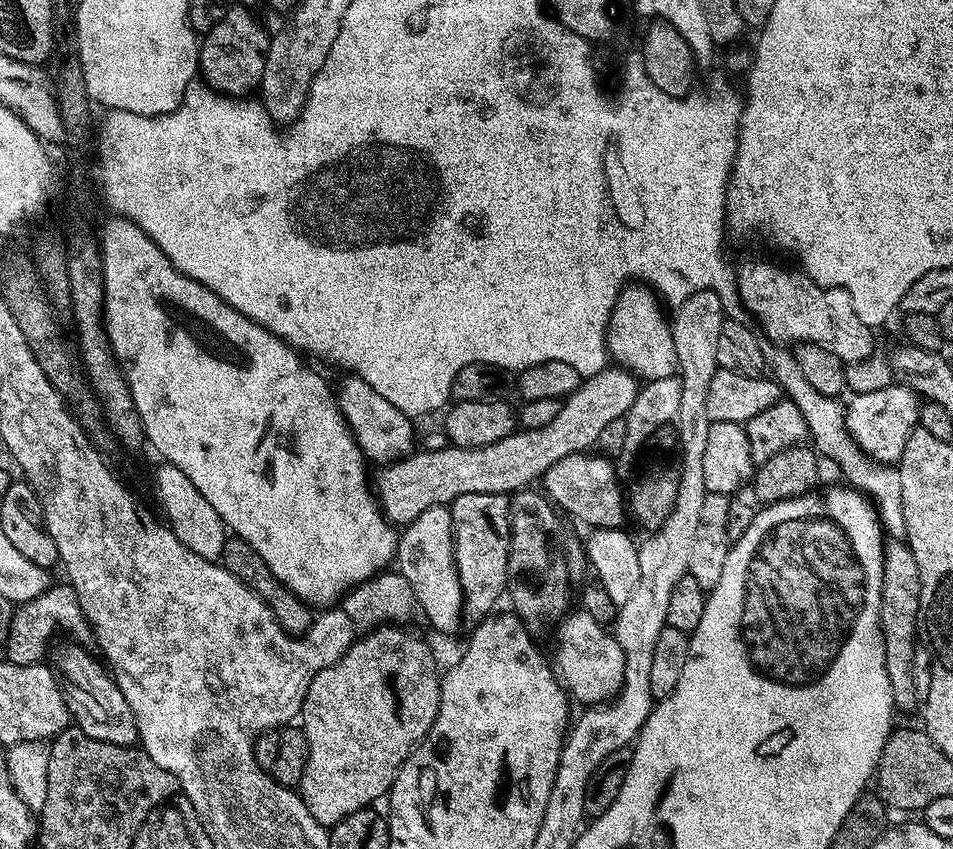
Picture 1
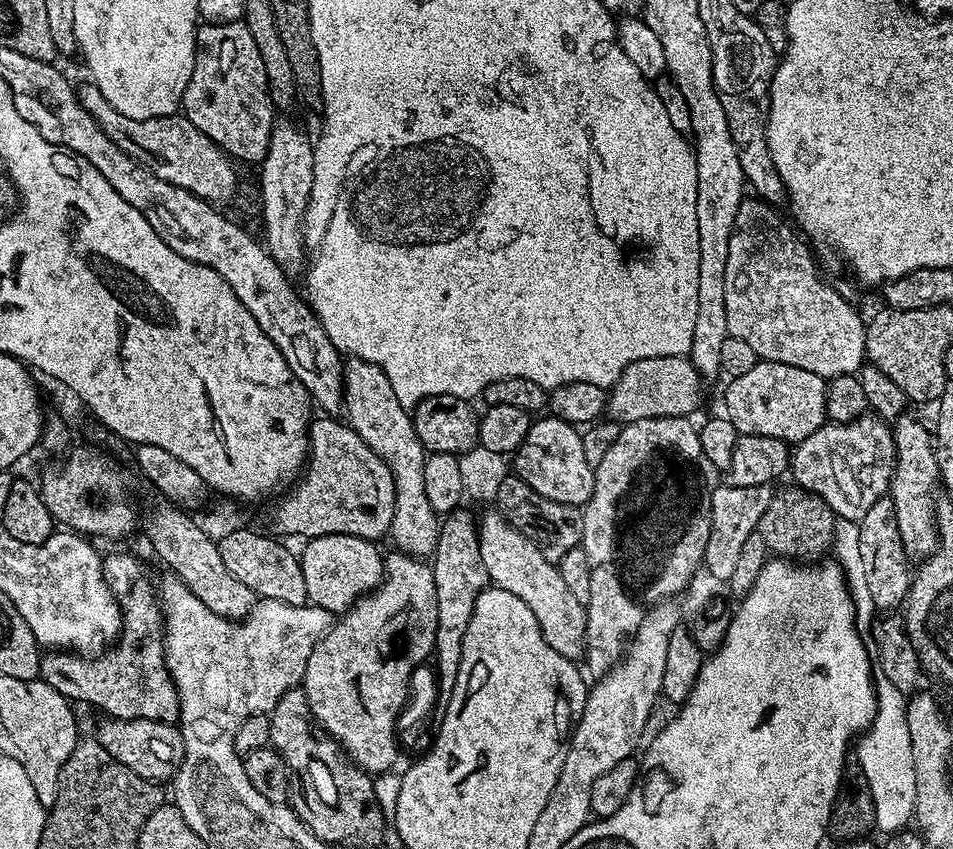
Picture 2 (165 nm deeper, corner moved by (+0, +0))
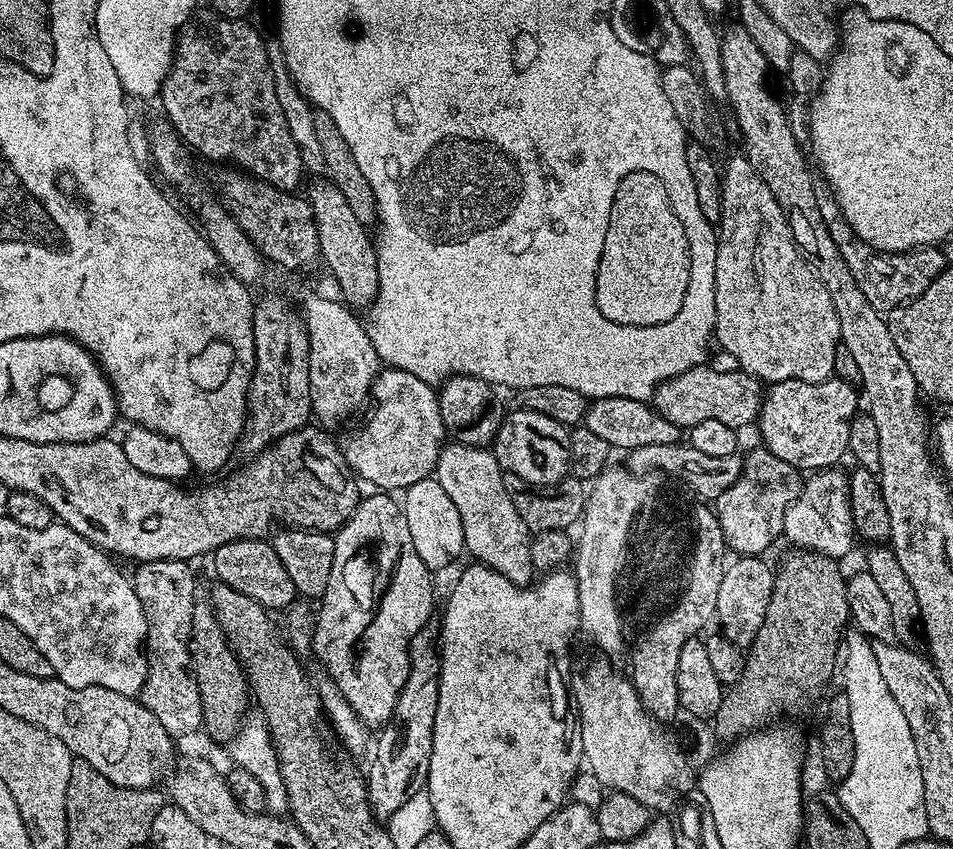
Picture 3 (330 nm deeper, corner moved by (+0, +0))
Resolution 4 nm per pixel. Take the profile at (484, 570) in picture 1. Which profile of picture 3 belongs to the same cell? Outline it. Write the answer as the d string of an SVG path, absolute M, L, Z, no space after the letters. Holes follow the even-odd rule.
M425 626L421 632L412 637L408 647L410 658L410 670L406 682L400 691L400 697L396 703L394 713L394 725L383 729L380 741L376 744L376 757L372 760L368 772L366 768L366 783L368 785L368 801L372 807L372 815L381 822L386 822L394 814L394 810L400 809L403 803L414 794L425 791L428 775L430 774L430 754L434 750L434 714L438 714L438 682L440 681L440 654L434 632L431 627Z

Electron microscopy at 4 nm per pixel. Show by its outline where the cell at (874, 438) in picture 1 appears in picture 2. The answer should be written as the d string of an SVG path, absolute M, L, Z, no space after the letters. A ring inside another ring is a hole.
M865 414L848 424L834 424L825 422L821 428L814 430L810 438L795 445L790 456L790 476L795 483L807 492L819 493L825 497L832 506L833 513L842 520L855 520L859 522L891 489L892 470L896 465L896 443L892 437L892 429L885 421L875 414Z

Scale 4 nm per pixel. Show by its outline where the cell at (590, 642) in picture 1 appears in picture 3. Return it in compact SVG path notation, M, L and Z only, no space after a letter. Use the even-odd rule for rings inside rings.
M455 442L445 443L436 463L434 477L458 510L467 555L472 555L475 563L485 564L510 582L521 586L531 585L534 580L530 554L532 536L526 522L522 522L522 514L514 510L510 494L506 494L504 472L492 451Z

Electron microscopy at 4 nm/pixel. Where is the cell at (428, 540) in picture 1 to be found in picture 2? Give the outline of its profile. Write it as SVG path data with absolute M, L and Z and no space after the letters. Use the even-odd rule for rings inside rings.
M355 358L349 359L345 363L342 412L346 417L348 427L353 428L358 434L358 438L362 438L362 442L366 442L366 446L370 446L370 450L374 450L374 454L378 454L378 458L390 468L390 474L394 482L394 522L390 533L390 540L396 543L393 545L408 556L431 557L436 547L436 539L440 533L441 517L426 498L423 482L423 466L426 453L420 440L416 437L409 409L404 408L402 402L398 402L398 398L394 398L392 383L386 378L386 374L381 368L365 360Z

